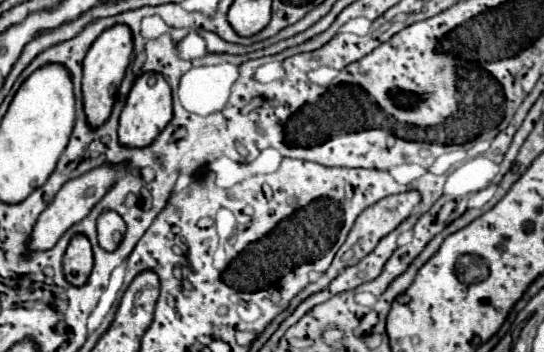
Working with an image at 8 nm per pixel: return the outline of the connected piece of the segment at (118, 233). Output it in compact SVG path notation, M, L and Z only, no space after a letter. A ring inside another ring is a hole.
M106 210L98 216L98 242L104 250L108 252L116 250L124 238L124 230L126 230L126 224L118 212Z

